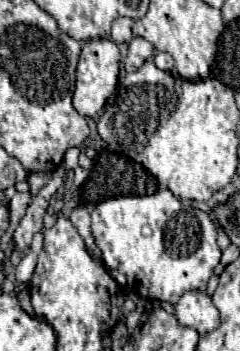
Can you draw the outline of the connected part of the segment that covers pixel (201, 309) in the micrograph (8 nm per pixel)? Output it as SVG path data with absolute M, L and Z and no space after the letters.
M190 290L184 292L180 302L176 304L176 318L184 326L196 328L200 334L212 332L220 324L218 308L212 302L212 296L206 290Z

